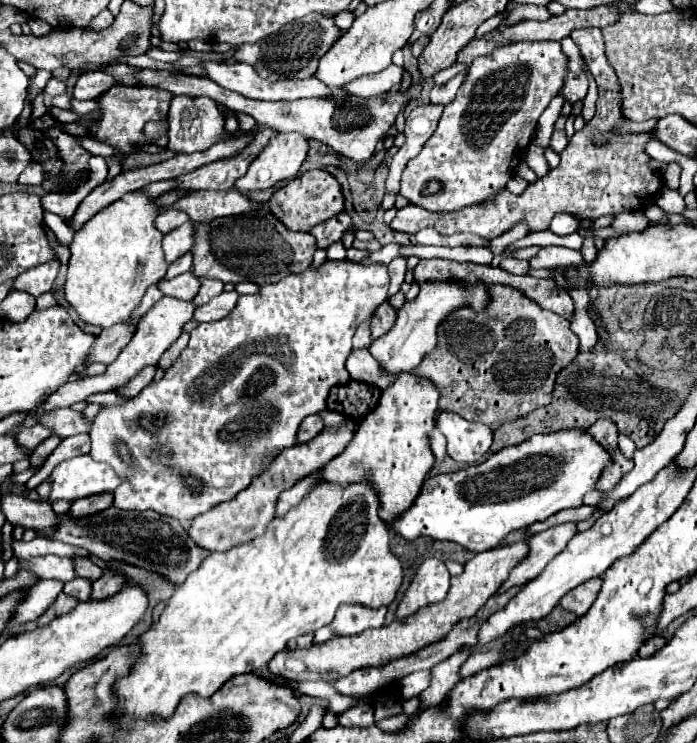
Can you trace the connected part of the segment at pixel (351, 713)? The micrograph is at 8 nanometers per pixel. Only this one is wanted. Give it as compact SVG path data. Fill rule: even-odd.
M357 701L351 709L341 713L337 719L339 725L345 727L369 727L373 725L373 707L367 705L365 701Z

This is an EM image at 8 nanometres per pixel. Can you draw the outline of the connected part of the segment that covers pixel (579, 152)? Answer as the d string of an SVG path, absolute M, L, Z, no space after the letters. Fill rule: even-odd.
M579 29L571 33L571 39L579 45L587 61L587 69L591 71L597 83L599 99L595 117L591 119L591 123L587 123L581 131L573 135L571 143L561 153L559 167L551 169L549 175L531 183L523 195L513 195L507 189L503 189L495 201L475 205L471 209L461 209L455 213L431 213L417 205L407 205L397 211L395 219L391 221L391 229L415 235L419 229L433 227L441 235L469 231L485 239L495 239L519 221L525 221L531 231L543 231L549 229L549 223L557 213L569 213L579 219L597 219L601 215L619 215L623 211L637 211L655 201L655 195L663 187L663 179L647 165L651 157L645 153L645 145L649 139L653 139L653 133L623 135L623 137L611 133L611 127L615 127L625 119L621 115L621 89L613 69L607 63L601 29ZM599 137L605 137L611 143L605 147L593 145L593 139Z

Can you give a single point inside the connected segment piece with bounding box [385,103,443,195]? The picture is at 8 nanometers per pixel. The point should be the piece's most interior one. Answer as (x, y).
(422, 121)

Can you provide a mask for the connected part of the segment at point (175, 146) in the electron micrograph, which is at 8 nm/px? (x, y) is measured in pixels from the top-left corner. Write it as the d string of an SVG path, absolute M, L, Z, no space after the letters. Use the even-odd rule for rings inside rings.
M177 95L171 101L169 109L169 145L167 149L173 153L195 153L195 151L207 151L211 145L231 139L239 133L225 131L225 119L217 107L217 103L209 97L187 97Z

